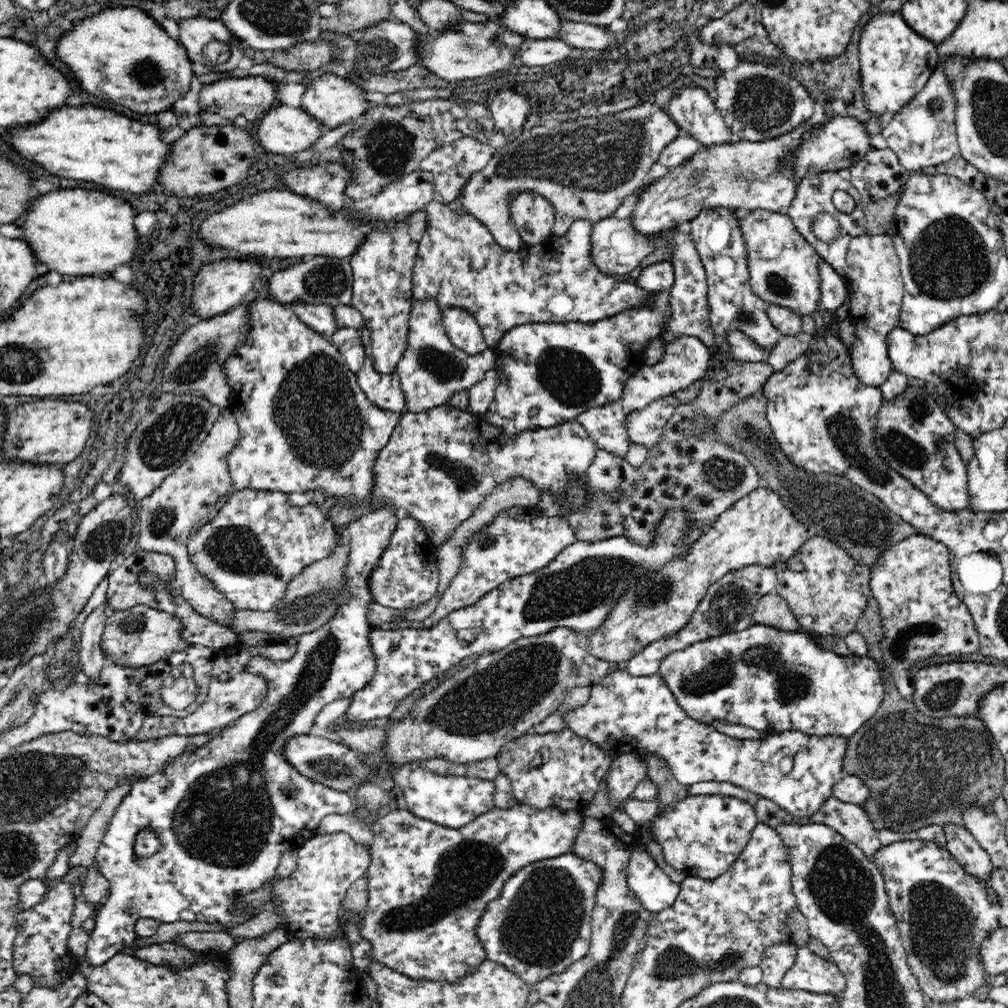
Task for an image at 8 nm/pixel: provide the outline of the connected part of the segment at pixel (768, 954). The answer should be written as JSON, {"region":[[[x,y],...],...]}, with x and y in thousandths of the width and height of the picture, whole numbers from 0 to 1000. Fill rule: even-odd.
{"region":[[[774,936],[762,940],[758,944],[757,954],[754,960],[757,963],[757,975],[764,980],[772,980],[775,978],[775,972],[784,958],[788,957],[790,952],[791,939],[786,936]]]}

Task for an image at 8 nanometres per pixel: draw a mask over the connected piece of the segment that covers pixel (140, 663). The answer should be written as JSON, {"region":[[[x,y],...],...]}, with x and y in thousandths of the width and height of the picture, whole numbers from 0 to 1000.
{"region":[[[135,599],[125,605],[107,608],[103,630],[101,631],[101,646],[103,651],[110,650],[117,661],[139,663],[167,653],[171,647],[183,645],[187,638],[180,633],[181,616],[177,611],[153,604],[149,601]]]}

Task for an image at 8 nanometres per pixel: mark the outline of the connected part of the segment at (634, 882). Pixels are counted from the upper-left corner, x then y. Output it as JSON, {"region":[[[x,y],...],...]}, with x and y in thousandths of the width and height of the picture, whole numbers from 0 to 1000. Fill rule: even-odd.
{"region":[[[641,843],[625,849],[622,876],[635,898],[648,907],[665,901],[674,889],[674,876],[659,866]]]}

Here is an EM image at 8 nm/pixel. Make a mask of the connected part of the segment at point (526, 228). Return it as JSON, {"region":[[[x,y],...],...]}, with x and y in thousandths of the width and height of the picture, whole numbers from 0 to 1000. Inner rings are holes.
{"region":[[[516,189],[505,196],[509,224],[519,243],[533,243],[544,239],[551,222],[548,201],[532,189]]]}

